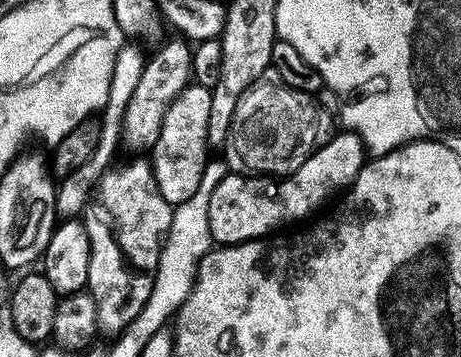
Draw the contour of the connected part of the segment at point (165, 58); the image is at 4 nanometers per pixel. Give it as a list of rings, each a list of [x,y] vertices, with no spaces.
[[[165,41],[154,52],[156,54],[145,61],[140,80],[137,81],[132,98],[128,101],[127,111],[123,116],[120,146],[123,151],[131,150],[131,155],[142,156],[153,149],[170,102],[175,100],[182,89],[191,83],[190,55],[192,46],[189,41],[177,41]]]

